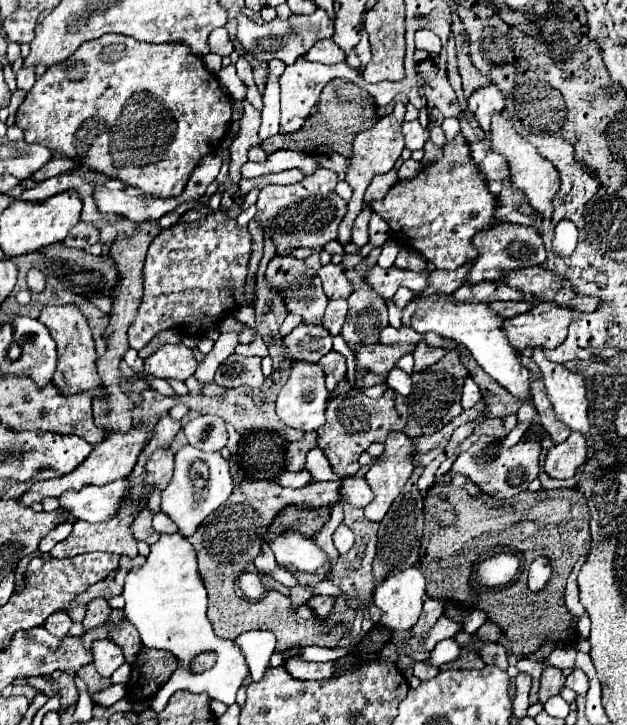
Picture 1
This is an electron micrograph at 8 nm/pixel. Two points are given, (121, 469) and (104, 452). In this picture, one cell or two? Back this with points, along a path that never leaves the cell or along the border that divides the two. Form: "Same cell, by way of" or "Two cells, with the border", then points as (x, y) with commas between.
Same cell, by way of (120, 461)

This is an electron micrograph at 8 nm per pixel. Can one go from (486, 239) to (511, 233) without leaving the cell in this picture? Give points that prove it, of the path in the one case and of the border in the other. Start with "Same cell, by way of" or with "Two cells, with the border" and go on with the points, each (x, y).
Same cell, by way of (499, 232)

